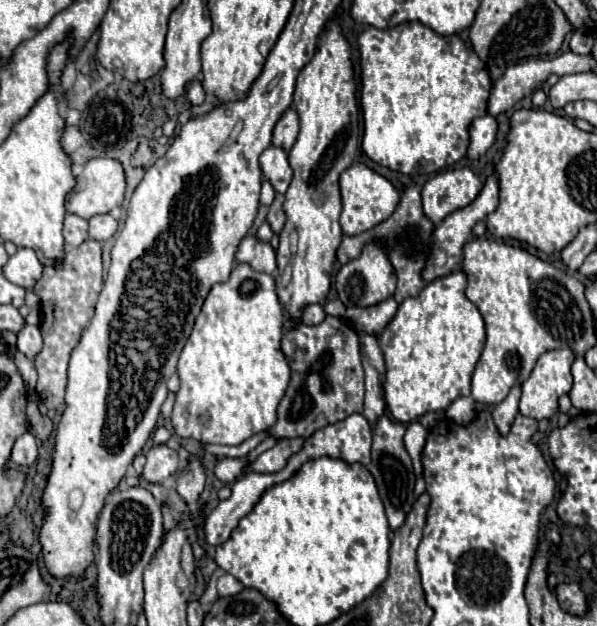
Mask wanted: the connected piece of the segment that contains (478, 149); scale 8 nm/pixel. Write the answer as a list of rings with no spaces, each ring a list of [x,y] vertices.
[[[484,116],[484,118],[476,118],[476,122],[472,122],[470,126],[470,144],[468,144],[468,152],[466,156],[470,160],[482,156],[494,142],[496,138],[496,118],[494,116]]]

